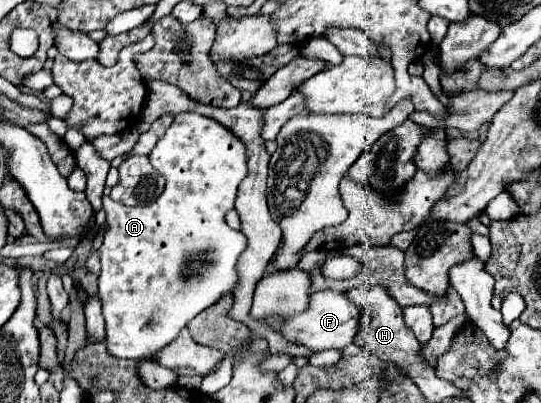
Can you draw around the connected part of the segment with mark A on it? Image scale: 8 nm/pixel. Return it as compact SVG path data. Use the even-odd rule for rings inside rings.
M177 114L165 136L151 150L149 160L167 178L163 194L149 206L125 206L103 196L107 230L97 250L103 266L99 296L107 322L107 350L109 354L113 350L111 356L133 360L155 360L157 352L173 342L201 310L219 302L227 292L233 292L233 286L237 286L237 258L247 246L245 234L229 228L225 222L225 214L237 198L237 186L247 174L247 148L241 138L203 114Z

